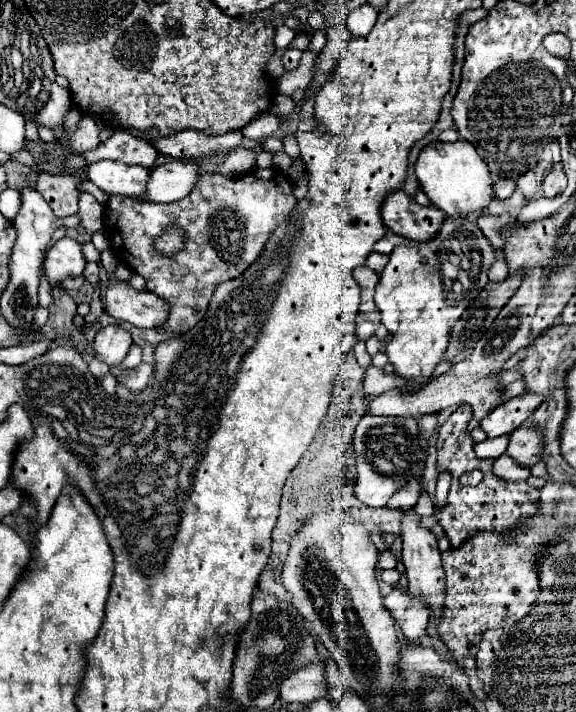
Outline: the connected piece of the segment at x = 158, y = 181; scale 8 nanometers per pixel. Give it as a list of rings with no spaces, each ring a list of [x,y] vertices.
[[[170,160],[150,170],[148,190],[140,198],[142,202],[178,202],[192,192],[200,178],[198,164],[194,160]]]

